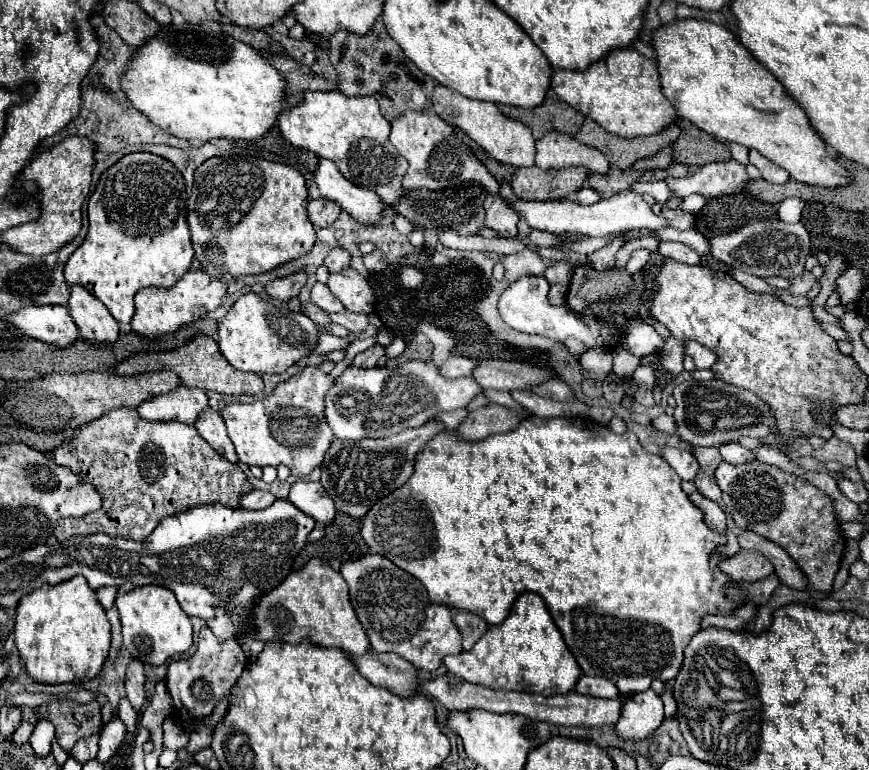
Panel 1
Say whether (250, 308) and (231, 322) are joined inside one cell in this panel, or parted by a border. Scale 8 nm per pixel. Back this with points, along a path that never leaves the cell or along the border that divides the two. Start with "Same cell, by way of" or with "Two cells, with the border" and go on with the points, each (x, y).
Same cell, by way of (241, 316)

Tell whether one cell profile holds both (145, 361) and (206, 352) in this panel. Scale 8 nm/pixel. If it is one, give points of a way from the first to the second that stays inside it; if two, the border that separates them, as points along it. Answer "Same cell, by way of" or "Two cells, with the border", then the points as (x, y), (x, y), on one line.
Same cell, by way of (176, 360)

